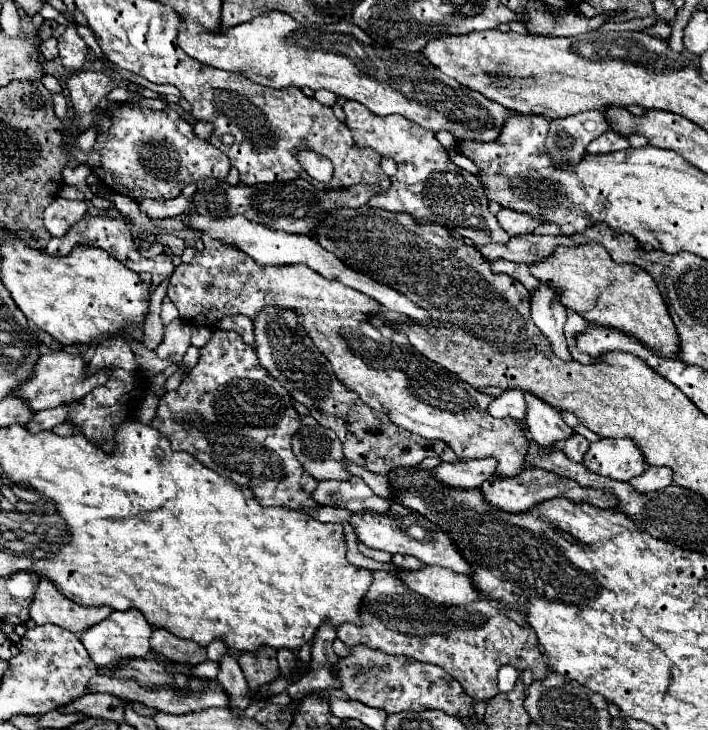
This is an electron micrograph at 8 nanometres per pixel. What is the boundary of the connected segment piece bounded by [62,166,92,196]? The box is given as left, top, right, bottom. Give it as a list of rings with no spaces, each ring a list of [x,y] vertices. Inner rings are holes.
[[[74,166],[74,168],[64,168],[62,179],[67,185],[80,188],[86,196],[92,196],[92,192],[88,190],[88,184],[86,184],[86,176],[88,176],[88,174],[90,174],[90,172],[88,172],[86,166]]]

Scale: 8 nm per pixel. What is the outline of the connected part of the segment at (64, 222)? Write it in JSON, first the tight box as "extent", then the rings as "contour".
{"extent":[44,198,88,236],"contour":[[[56,198],[44,210],[44,226],[52,236],[64,236],[76,222],[84,218],[86,210],[88,210],[86,202]]]}

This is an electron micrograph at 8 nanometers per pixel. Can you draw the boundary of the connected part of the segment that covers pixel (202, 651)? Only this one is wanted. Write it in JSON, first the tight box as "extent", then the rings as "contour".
{"extent":[150,628,206,664],"contour":[[[158,628],[152,632],[150,646],[152,646],[152,652],[162,654],[172,662],[186,662],[186,664],[206,662],[206,648],[198,646],[192,640],[182,640],[164,628]]]}

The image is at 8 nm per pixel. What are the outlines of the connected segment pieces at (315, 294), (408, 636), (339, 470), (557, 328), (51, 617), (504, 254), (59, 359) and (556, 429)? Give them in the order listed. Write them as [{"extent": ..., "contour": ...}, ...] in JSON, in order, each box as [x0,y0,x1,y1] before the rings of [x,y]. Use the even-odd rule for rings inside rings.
[{"extent":[168,236,528,478],"contour":[[[202,236],[202,242],[204,242],[204,250],[196,252],[188,264],[182,262],[178,268],[174,268],[174,274],[172,274],[172,280],[168,286],[168,296],[176,304],[180,318],[184,318],[188,322],[198,322],[204,326],[216,326],[218,320],[222,320],[226,316],[236,316],[236,314],[242,314],[242,316],[248,316],[250,320],[254,320],[262,308],[272,306],[272,304],[276,304],[278,308],[294,310],[298,314],[302,330],[308,332],[308,336],[312,336],[312,342],[316,344],[318,352],[328,358],[338,380],[348,390],[358,394],[360,400],[364,400],[364,404],[368,404],[370,408],[384,410],[396,426],[400,426],[408,432],[414,432],[426,440],[444,440],[462,460],[494,456],[498,460],[498,468],[496,468],[494,476],[498,476],[498,478],[504,478],[504,476],[514,478],[516,474],[520,474],[522,468],[528,468],[528,464],[524,462],[528,438],[526,438],[524,430],[520,428],[520,424],[516,424],[516,420],[510,420],[510,418],[502,418],[502,420],[492,418],[486,412],[486,406],[492,402],[492,396],[478,392],[476,388],[472,388],[470,384],[460,380],[456,374],[430,362],[418,350],[414,350],[410,344],[400,346],[400,344],[394,344],[392,340],[384,338],[368,322],[368,312],[378,310],[376,300],[372,300],[370,296],[366,296],[354,288],[348,288],[340,282],[326,280],[318,272],[312,272],[306,266],[296,264],[296,266],[262,268],[254,260],[250,260],[250,256],[244,256],[244,252],[240,252],[236,248],[220,244],[208,236]]]},{"extent":[338,572,548,700],"contour":[[[374,572],[374,582],[362,604],[364,626],[342,624],[338,638],[348,644],[364,644],[392,656],[406,656],[420,662],[436,664],[454,676],[468,696],[490,700],[496,696],[498,668],[510,664],[518,670],[530,670],[532,680],[544,680],[548,674],[546,660],[538,648],[532,628],[520,628],[488,600],[476,600],[464,606],[436,604],[406,588],[392,572]]]},{"extent":[292,426,350,480],"contour":[[[300,426],[296,436],[292,436],[292,452],[302,464],[302,468],[316,480],[350,478],[350,474],[342,466],[342,444],[328,428]]]},{"extent":[532,282,572,360],"contour":[[[540,282],[538,290],[532,294],[532,320],[552,342],[554,354],[562,360],[572,360],[564,340],[566,308],[560,302],[560,292],[550,284]]]},{"extent":[30,578,112,634],"contour":[[[40,578],[30,606],[30,618],[36,624],[56,624],[74,634],[88,630],[88,626],[92,624],[98,624],[110,612],[112,612],[110,608],[88,608],[88,606],[84,608],[78,604],[72,604],[46,578]],[[102,610],[108,610],[108,612],[102,614]]]},{"extent":[478,236,576,264],"contour":[[[516,236],[510,238],[510,242],[504,244],[488,244],[478,248],[486,260],[504,258],[518,264],[536,264],[544,258],[548,258],[558,246],[576,246],[568,236]]]},{"extent":[12,350,108,412],"contour":[[[66,350],[46,352],[38,358],[36,368],[34,368],[32,376],[28,378],[28,382],[20,384],[20,388],[16,388],[16,392],[12,392],[12,394],[26,400],[30,404],[32,412],[56,408],[56,406],[68,404],[70,400],[84,398],[88,392],[92,392],[96,386],[100,386],[100,384],[104,384],[104,380],[108,380],[106,370],[100,370],[98,374],[94,374],[90,378],[84,378],[84,372],[86,372],[86,362],[82,360],[80,354],[70,354]]]},{"extent":[524,392,574,448],"contour":[[[524,392],[528,412],[526,412],[526,426],[536,444],[542,448],[558,446],[558,442],[568,440],[568,436],[574,434],[570,426],[564,424],[560,418],[560,410],[552,408],[550,404],[542,402],[540,398],[532,396],[530,392]]]}]

